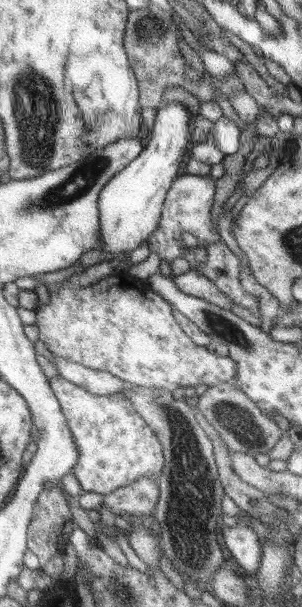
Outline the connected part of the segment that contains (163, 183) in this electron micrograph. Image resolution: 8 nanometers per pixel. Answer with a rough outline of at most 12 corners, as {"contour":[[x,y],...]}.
{"contour":[[156,111],[138,159],[98,195],[96,251],[138,251],[162,219],[192,113]]}

